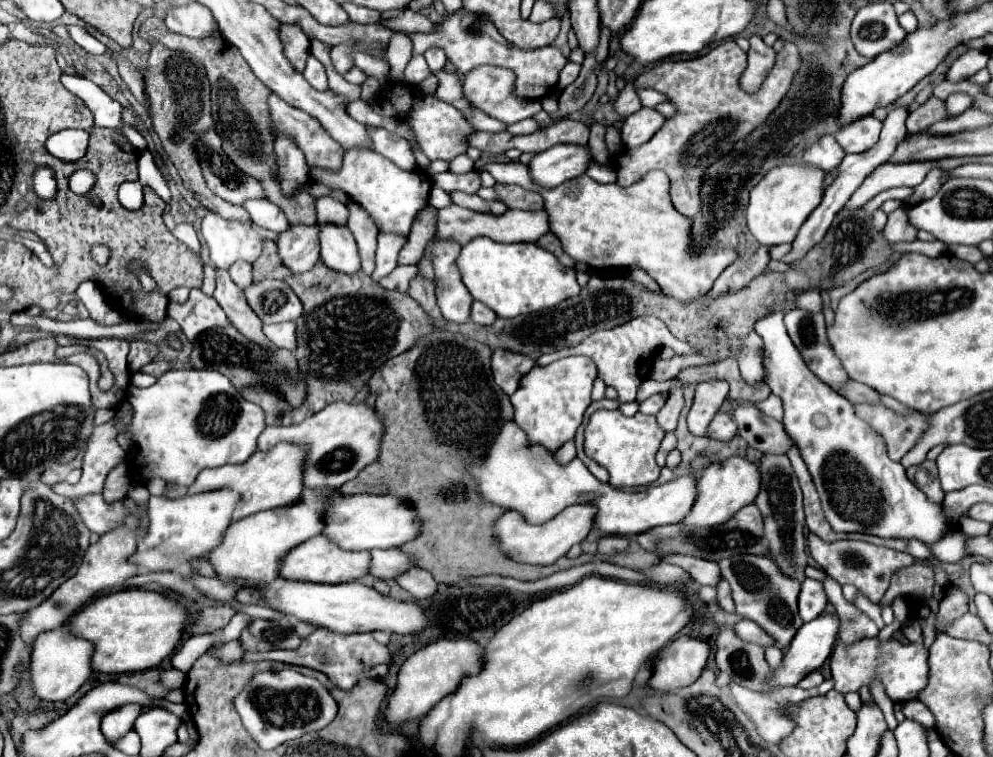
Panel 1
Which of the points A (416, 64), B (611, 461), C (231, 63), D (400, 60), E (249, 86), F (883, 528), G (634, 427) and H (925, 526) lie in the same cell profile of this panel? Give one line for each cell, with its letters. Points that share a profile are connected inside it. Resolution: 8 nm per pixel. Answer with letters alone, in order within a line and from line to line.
A
B G
C E
D
F H

